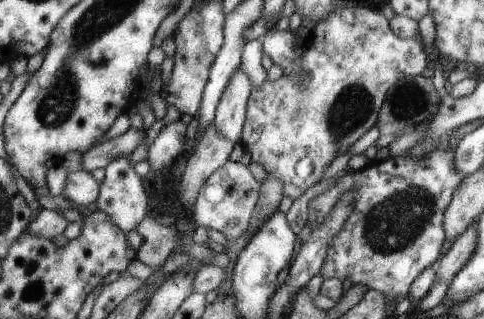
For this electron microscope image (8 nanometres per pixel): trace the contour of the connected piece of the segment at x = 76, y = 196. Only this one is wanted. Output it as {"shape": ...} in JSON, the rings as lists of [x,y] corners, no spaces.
{"shape":[[[78,170],[67,174],[62,196],[78,206],[88,205],[97,200],[100,188],[101,183],[96,182],[88,172]]]}

